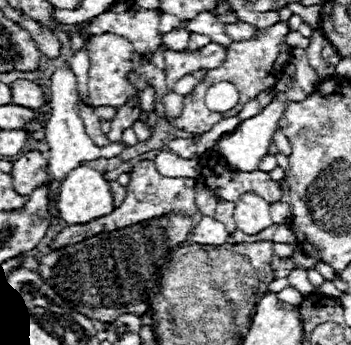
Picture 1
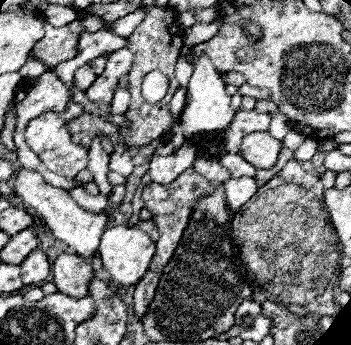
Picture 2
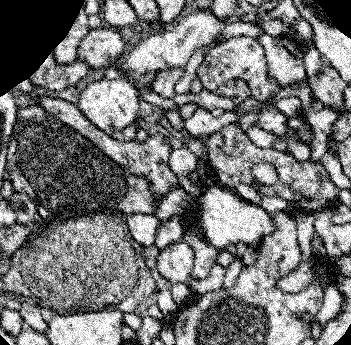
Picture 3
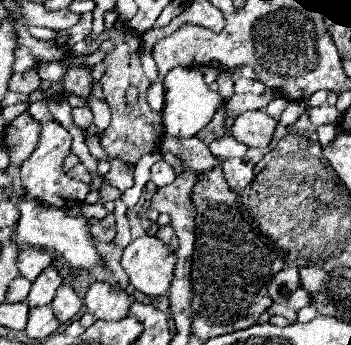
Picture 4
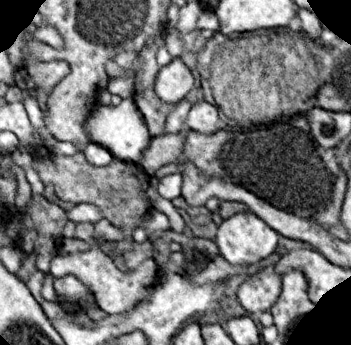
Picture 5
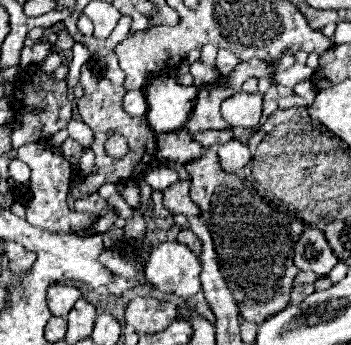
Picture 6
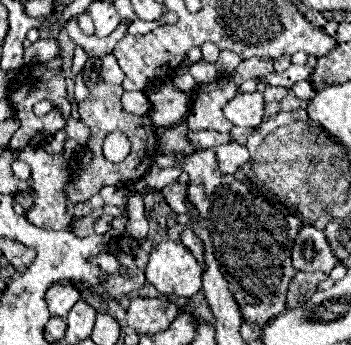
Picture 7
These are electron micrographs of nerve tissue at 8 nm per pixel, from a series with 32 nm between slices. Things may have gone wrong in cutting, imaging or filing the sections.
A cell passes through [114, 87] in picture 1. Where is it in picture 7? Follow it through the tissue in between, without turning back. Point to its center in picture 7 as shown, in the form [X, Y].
[49, 172]

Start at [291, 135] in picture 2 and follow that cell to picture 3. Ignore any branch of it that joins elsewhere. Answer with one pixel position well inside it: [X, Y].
[180, 293]

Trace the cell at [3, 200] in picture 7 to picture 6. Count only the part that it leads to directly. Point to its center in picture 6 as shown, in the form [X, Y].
[17, 337]

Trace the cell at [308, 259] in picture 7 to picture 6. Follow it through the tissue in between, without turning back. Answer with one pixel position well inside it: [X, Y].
[312, 253]

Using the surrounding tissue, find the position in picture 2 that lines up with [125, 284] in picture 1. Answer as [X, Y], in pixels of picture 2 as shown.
[218, 288]

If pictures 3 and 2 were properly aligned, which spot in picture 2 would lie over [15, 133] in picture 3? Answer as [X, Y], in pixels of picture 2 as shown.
[176, 338]

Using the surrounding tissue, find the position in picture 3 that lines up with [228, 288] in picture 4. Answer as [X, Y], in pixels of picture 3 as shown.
[49, 159]

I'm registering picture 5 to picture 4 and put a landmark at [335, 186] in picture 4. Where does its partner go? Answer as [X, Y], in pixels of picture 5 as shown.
[261, 36]

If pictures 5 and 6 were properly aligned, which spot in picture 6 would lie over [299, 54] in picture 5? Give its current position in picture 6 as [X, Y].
[346, 181]

